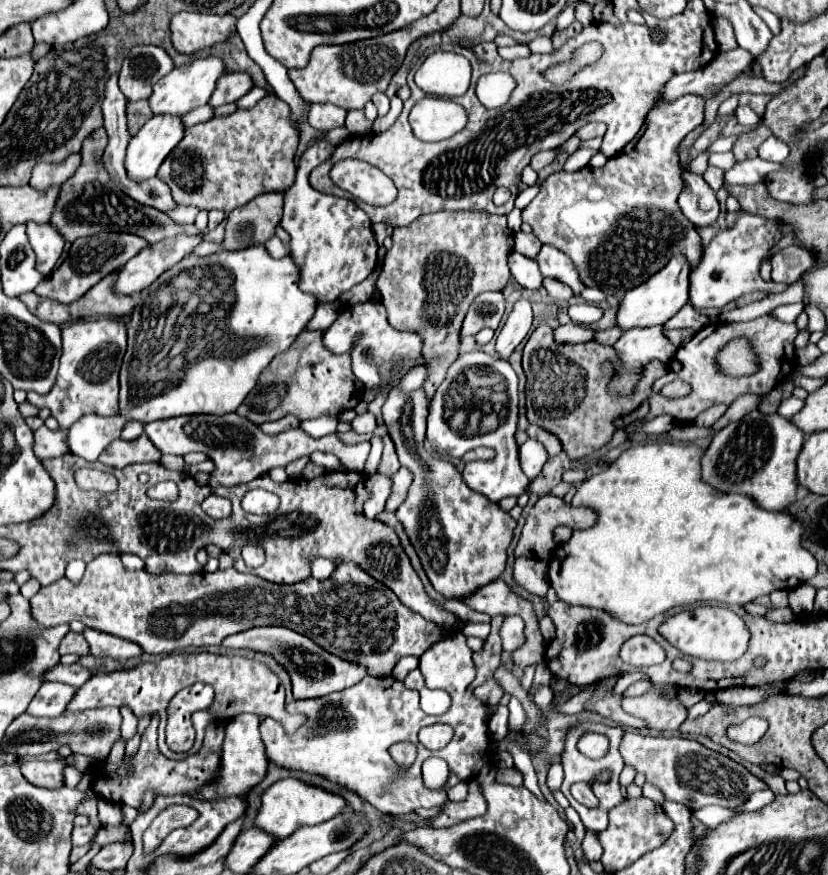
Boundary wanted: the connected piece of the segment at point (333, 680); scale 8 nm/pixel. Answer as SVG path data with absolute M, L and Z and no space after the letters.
M256 627L244 633L234 633L222 641L222 647L238 647L238 649L252 649L266 655L272 655L290 675L294 699L310 699L310 697L324 697L334 691L342 691L350 685L356 685L360 679L366 677L366 667L342 661L332 653L320 649L308 637L286 629L286 627Z

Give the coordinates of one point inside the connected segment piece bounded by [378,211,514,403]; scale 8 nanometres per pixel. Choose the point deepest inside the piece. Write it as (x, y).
(436, 267)

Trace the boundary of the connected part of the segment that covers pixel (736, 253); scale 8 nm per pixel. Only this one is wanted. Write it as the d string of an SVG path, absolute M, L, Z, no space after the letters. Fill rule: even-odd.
M742 213L736 225L718 233L706 247L700 265L690 273L690 305L696 309L724 307L750 291L772 291L760 277L760 263L770 257L770 247L778 241L778 225L750 213Z

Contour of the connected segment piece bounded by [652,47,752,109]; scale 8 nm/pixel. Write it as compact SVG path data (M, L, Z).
M740 47L726 51L726 53L718 53L716 59L712 63L708 63L704 69L680 73L680 75L672 77L668 83L664 83L654 105L652 105L652 109L662 105L662 103L676 101L676 97L682 97L686 93L710 97L714 87L718 89L718 87L726 85L740 71L744 71L750 63L752 63L752 55L746 49L740 49Z

